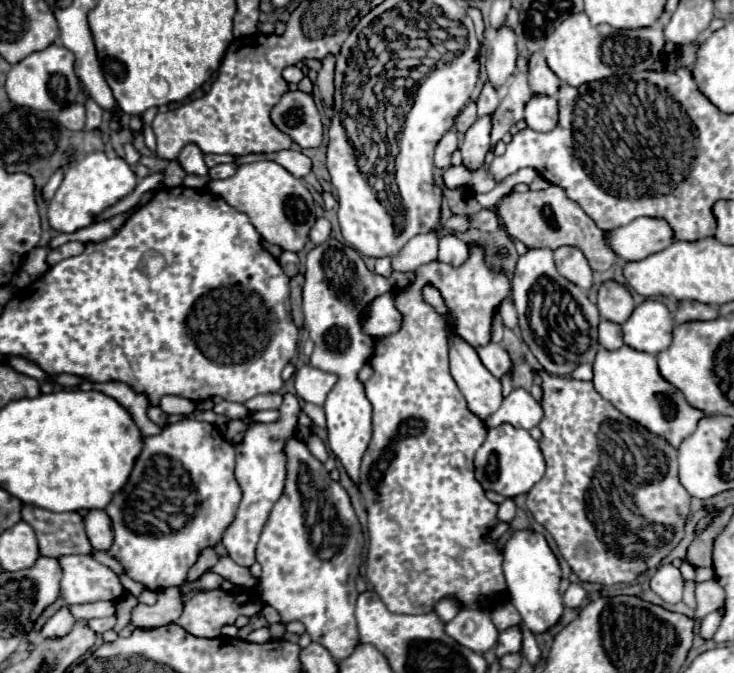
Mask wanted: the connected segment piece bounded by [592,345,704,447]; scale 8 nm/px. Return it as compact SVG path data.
M628 345L614 351L600 349L596 353L592 369L594 369L594 387L606 401L610 401L626 417L664 437L672 447L678 447L680 441L696 429L696 421L704 415L698 409L692 409L684 401L682 393L676 387L668 385L664 377L660 377L656 357L650 353L636 351Z

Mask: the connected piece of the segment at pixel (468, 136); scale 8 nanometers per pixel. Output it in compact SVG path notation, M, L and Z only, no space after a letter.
M490 115L478 117L476 123L464 133L462 141L462 159L468 169L478 169L484 163L486 153L490 151L490 129L492 129L492 119Z

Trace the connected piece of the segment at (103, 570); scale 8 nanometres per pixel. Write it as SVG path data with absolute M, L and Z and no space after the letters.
M68 555L58 561L62 567L60 587L66 603L120 601L124 597L118 575L92 555Z

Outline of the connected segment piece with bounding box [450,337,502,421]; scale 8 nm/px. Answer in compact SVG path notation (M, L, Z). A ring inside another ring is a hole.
M450 337L450 373L468 409L486 421L502 403L502 385L480 361L478 353L460 337Z

